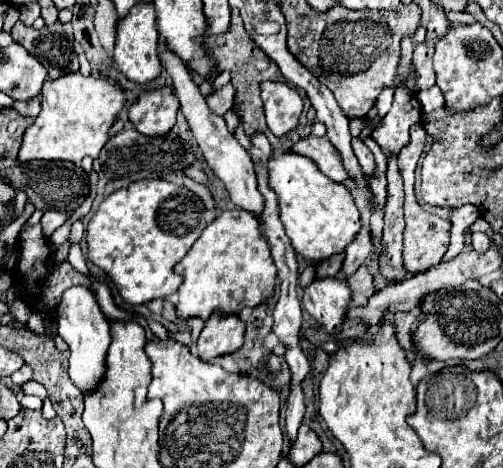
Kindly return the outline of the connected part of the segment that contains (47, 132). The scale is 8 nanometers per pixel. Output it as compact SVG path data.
M81 73L63 75L55 81L43 85L41 95L43 107L35 123L23 133L23 145L19 149L19 163L29 161L71 161L81 163L83 157L99 157L103 143L109 139L107 131L117 119L119 111L125 105L125 93L109 83L105 77L83 77Z

